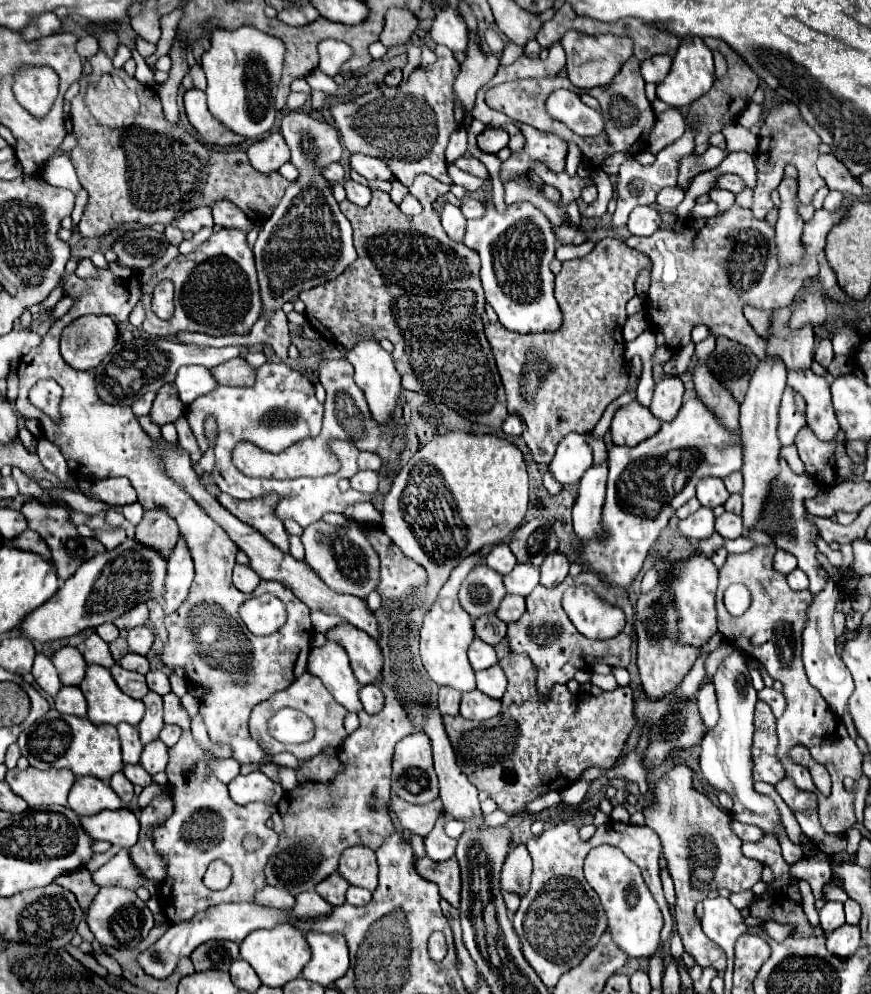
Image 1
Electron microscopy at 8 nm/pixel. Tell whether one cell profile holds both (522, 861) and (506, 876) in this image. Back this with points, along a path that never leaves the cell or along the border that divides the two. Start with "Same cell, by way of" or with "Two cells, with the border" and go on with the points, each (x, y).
Same cell, by way of (512, 866)

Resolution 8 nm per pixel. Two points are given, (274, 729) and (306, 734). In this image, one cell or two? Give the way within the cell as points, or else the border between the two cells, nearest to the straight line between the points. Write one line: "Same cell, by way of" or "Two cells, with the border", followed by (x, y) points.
Same cell, by way of (290, 733)

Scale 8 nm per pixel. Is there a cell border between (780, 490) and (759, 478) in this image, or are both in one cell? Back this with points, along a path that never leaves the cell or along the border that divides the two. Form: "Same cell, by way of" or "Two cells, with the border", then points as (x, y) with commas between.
Two cells, with the border (754, 529), (757, 525), (758, 517), (761, 517), (766, 495), (769, 493), (770, 481), (777, 477), (779, 469), (778, 459), (780, 459)

